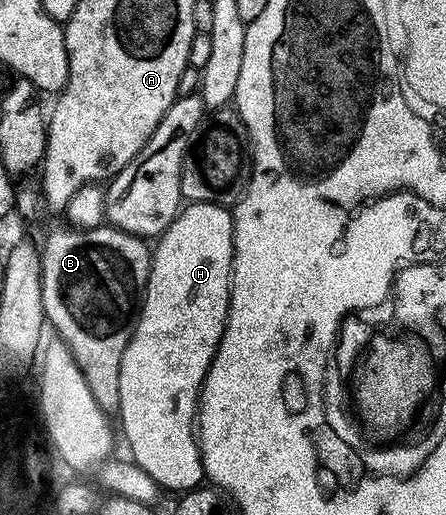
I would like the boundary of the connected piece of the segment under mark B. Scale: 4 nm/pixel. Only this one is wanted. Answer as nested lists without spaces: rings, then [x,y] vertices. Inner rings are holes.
[[[109,224],[91,230],[65,229],[52,231],[40,242],[42,307],[46,322],[66,342],[96,404],[110,416],[120,404],[120,360],[138,323],[152,250],[147,239]]]

